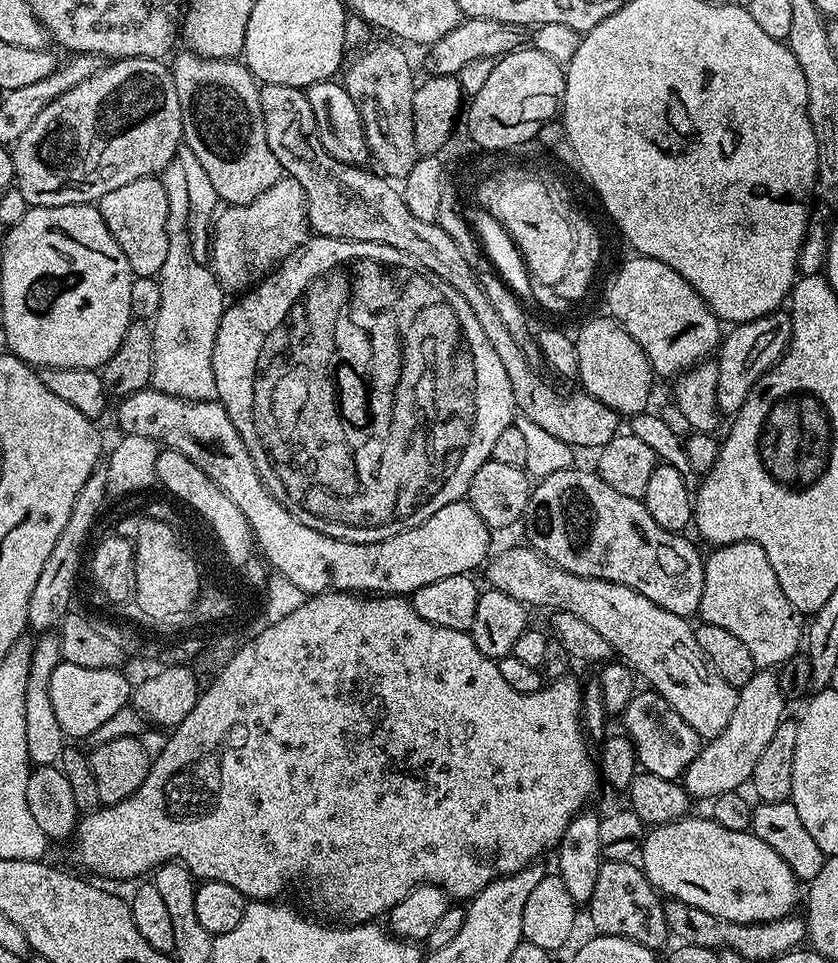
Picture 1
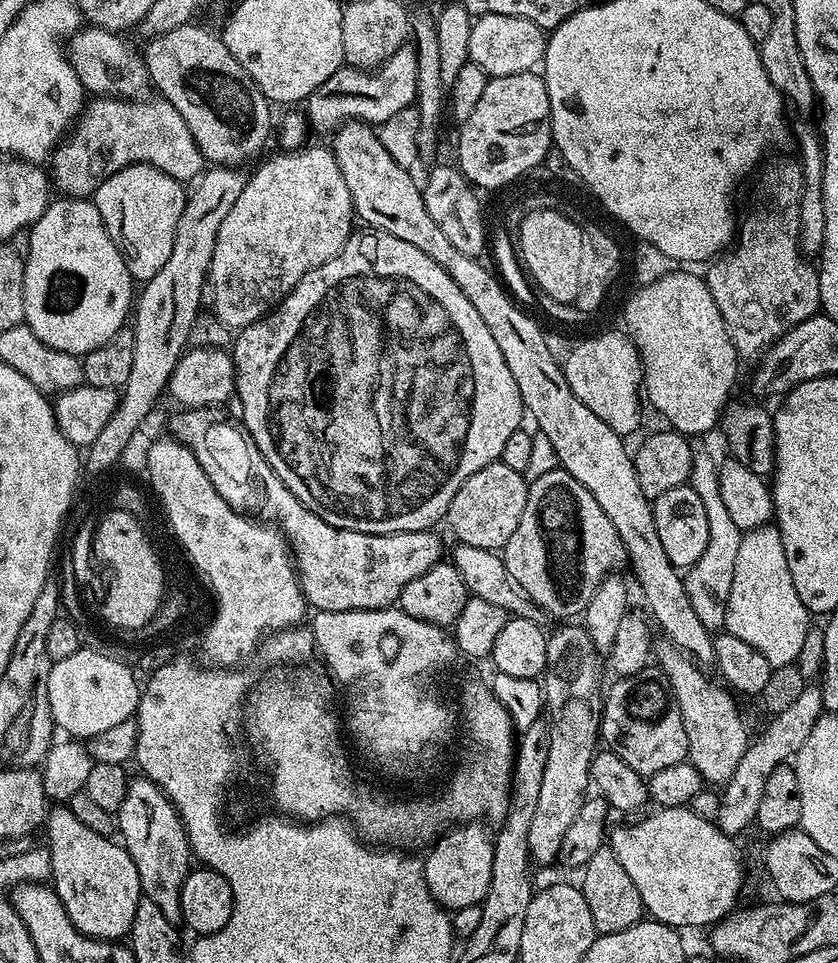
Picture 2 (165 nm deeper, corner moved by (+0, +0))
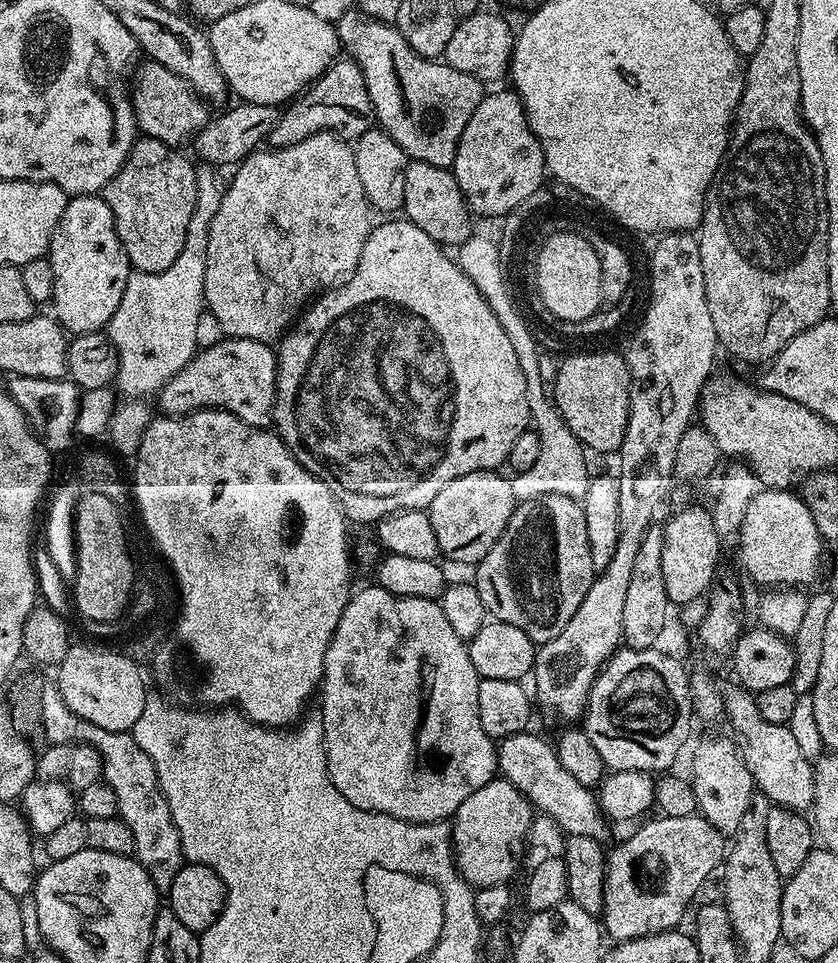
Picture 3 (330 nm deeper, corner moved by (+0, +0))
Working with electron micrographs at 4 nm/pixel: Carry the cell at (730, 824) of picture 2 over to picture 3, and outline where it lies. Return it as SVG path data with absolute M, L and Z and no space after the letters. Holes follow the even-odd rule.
M660 814L656 818L645 819L633 836L626 837L613 852L611 849L607 853L602 928L612 942L637 940L643 936L653 936L655 932L673 931L679 925L676 923L683 918L684 911L693 907L692 899L699 894L700 884L706 883L708 875L721 867L726 855L725 837L714 826L710 826L705 816L691 814L688 817L668 817ZM652 876L660 876L656 880L656 896L652 896Z

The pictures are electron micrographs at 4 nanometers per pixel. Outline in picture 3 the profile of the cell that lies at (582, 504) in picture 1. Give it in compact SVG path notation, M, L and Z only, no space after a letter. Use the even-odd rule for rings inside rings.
M562 494L519 501L506 530L474 572L476 589L491 619L526 630L537 645L562 634L594 579L583 503Z

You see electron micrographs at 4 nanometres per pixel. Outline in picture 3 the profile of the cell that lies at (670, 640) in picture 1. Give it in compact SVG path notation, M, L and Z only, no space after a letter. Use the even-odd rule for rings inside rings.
M727 735L712 736L709 740L700 740L696 749L692 752L692 774L690 774L691 787L696 799L696 807L699 815L705 816L721 834L731 834L738 830L738 822L742 822L742 814L746 812L746 806L750 802L754 791L752 775L746 770L744 759L736 750L735 744Z

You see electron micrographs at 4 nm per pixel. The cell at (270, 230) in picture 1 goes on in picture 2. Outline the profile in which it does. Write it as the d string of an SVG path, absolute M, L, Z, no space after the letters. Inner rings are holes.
M312 147L285 151L280 154L284 156L266 161L256 173L251 173L238 202L226 214L222 230L218 230L210 273L210 296L216 299L211 311L230 330L245 328L268 315L303 276L337 256L354 234L354 209L350 190L346 190L346 178L342 178L331 150Z

